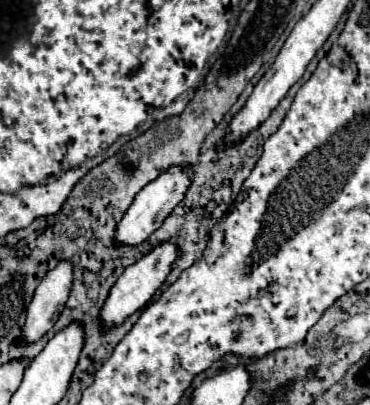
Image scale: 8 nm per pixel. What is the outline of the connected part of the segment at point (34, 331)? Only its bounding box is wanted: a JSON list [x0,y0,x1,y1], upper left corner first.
[19,262,73,344]

